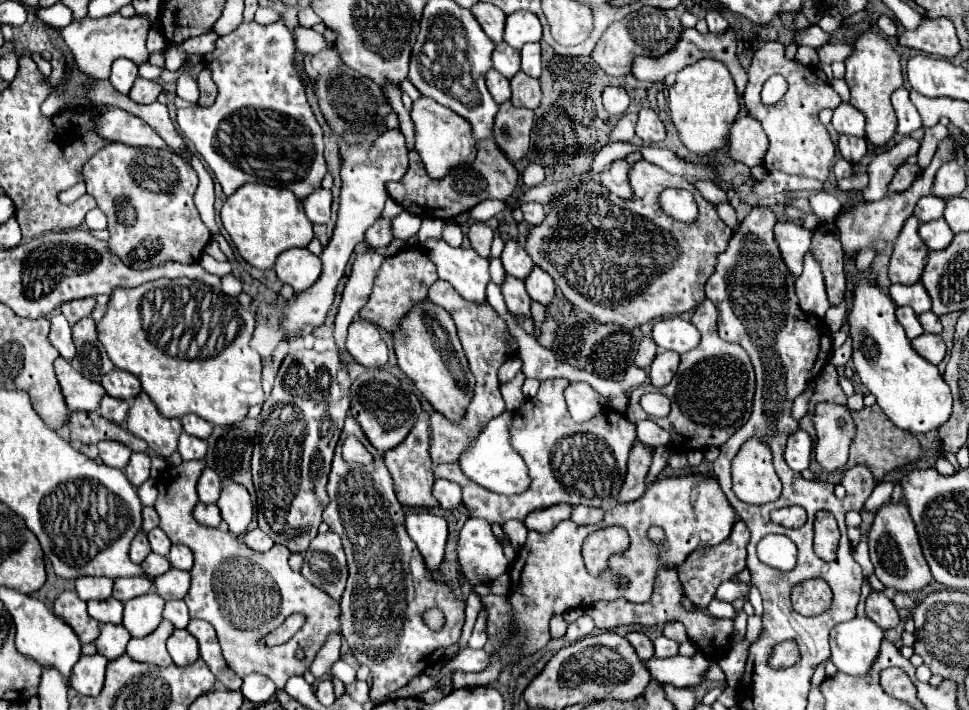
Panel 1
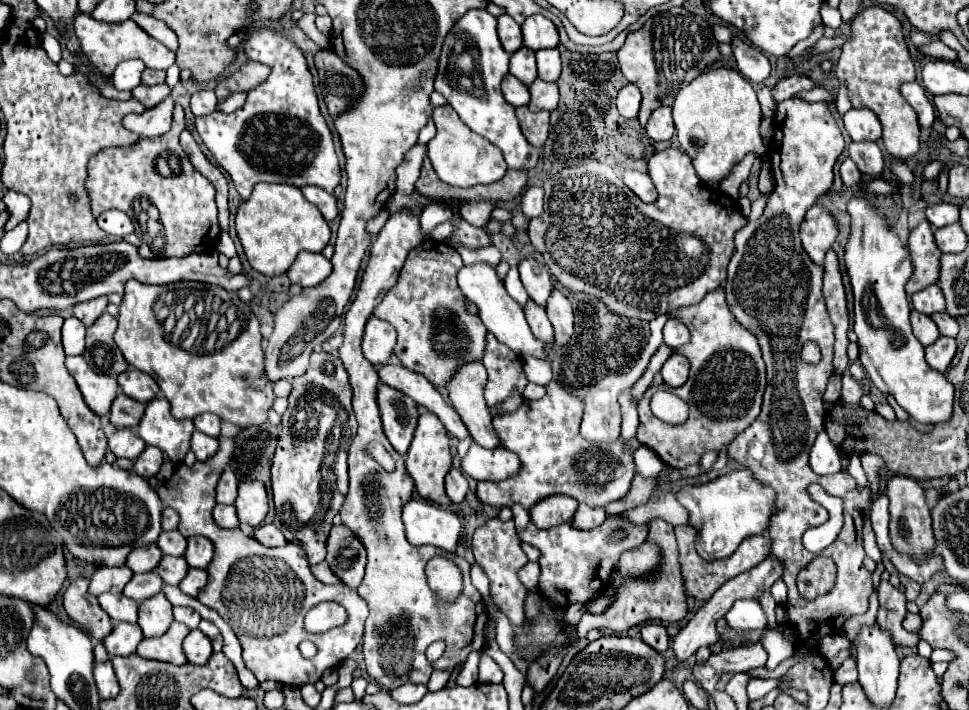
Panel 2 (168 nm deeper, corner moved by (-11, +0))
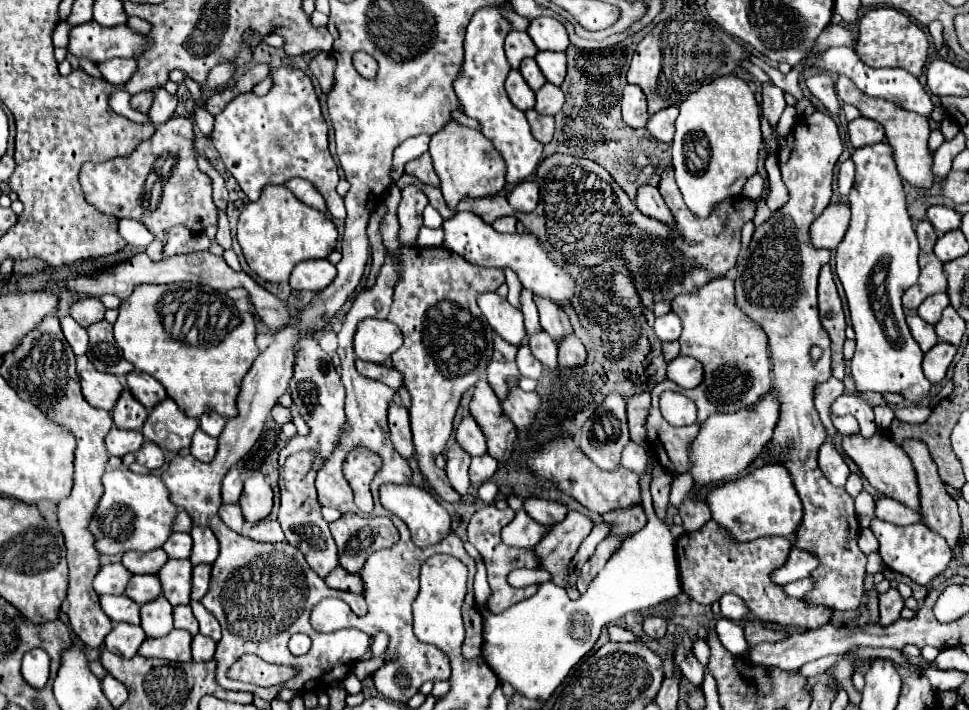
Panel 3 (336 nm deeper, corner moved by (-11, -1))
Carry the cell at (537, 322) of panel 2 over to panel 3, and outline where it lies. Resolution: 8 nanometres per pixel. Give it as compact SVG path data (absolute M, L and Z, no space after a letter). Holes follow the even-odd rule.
M538 333L538 335L532 335L530 337L530 349L534 353L534 357L544 365L548 367L550 371L556 371L558 367L558 345L548 337L548 333Z

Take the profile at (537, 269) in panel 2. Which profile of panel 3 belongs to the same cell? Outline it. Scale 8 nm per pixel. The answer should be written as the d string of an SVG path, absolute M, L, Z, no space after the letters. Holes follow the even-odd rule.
M536 301L536 305L540 309L540 325L542 325L542 329L556 343L560 343L564 337L568 337L568 335L574 333L572 325L568 321L568 315L560 307L552 305L550 301Z

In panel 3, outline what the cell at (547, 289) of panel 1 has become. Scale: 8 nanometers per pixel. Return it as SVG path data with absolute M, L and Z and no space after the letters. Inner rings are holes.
M576 335L568 337L564 345L558 345L558 363L562 369L582 367L586 363L586 349Z

